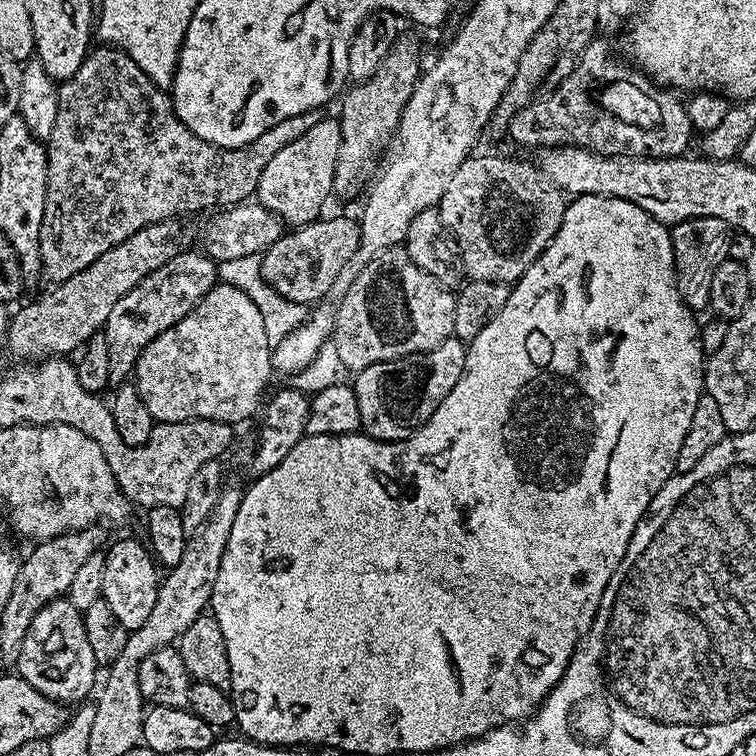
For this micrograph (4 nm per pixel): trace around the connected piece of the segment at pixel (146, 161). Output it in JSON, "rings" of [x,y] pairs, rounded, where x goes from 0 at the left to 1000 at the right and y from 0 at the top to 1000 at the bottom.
{"rings":[[[147,61],[131,62],[123,62],[101,97],[91,106],[86,106],[78,112],[77,156],[71,161],[71,173],[67,175],[66,183],[61,188],[63,239],[61,241],[61,272],[58,274],[56,299],[53,300],[53,353],[57,364],[60,366],[63,364],[69,369],[67,374],[70,377],[81,376],[85,370],[95,368],[98,362],[103,362],[106,357],[112,357],[147,327],[156,325],[180,306],[188,304],[189,300],[224,291],[228,287],[247,287],[247,280],[270,280],[274,275],[295,278],[332,266],[341,251],[347,225],[352,225],[357,213],[377,193],[384,193],[384,188],[394,188],[394,183],[399,183],[399,177],[405,177],[405,172],[410,172],[410,167],[421,167],[421,161],[426,156],[426,148],[422,143],[399,151],[389,151],[389,156],[377,156],[374,161],[368,161],[368,167],[357,167],[357,172],[352,172],[352,177],[341,177],[341,183],[336,183],[336,188],[323,190],[319,196],[290,196],[286,190],[262,183],[262,177],[253,175],[238,160],[235,151],[228,143],[226,126],[218,118],[205,112],[163,66]]]}

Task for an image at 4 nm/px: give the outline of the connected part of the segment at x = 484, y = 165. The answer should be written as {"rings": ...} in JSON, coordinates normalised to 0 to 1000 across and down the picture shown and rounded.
{"rings":[[[626,204],[611,214],[611,220],[606,220],[606,225],[601,225],[601,235],[595,235],[595,246],[590,246],[590,257],[585,257],[579,274],[585,294],[607,332],[615,366],[676,378],[690,362],[696,362],[696,357],[734,315],[743,299],[749,259],[708,216],[692,217],[688,212],[671,212],[667,206]]]}

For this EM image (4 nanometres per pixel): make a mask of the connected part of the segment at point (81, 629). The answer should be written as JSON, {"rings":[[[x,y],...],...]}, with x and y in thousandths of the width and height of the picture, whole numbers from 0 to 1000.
{"rings":[[[89,791],[67,794],[60,804],[50,807],[50,812],[45,812],[45,823],[40,823],[40,833],[34,833],[34,844],[29,849],[29,865],[20,882],[25,894],[40,902],[45,913],[61,918],[61,923],[78,926],[86,934],[95,934],[99,926],[111,926],[116,919],[120,922],[130,905],[130,894],[127,899],[130,880],[124,870],[124,860],[114,844],[110,810],[102,807]]]}

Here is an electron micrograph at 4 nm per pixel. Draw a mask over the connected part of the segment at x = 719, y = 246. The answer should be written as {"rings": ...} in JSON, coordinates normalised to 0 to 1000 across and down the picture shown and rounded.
{"rings":[[[918,287],[901,296],[888,298],[886,311],[899,394],[917,414],[926,415],[930,407],[935,409],[939,403],[939,373],[944,368],[944,357],[950,357],[956,344],[963,343],[963,327],[970,308],[952,288]]]}

